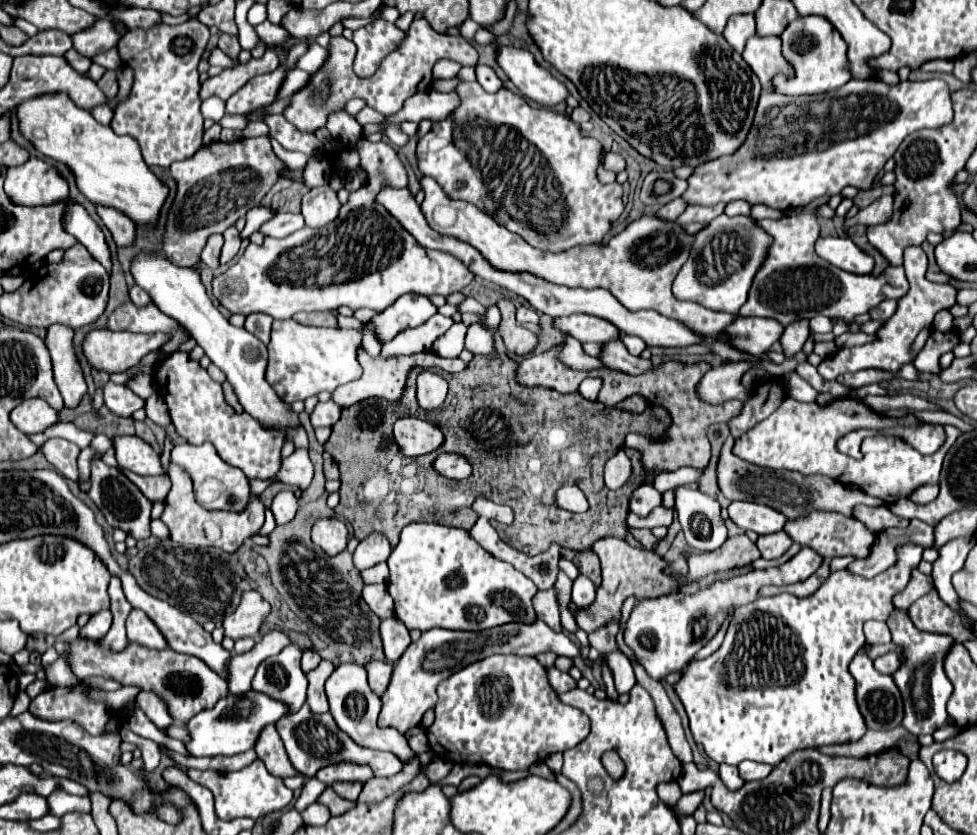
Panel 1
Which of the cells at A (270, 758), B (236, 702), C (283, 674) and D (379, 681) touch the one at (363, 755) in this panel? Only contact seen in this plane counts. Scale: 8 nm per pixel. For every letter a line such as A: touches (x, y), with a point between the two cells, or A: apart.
A: touches (286, 751)
B: touches (282, 717)
C: touches (297, 710)
D: apart

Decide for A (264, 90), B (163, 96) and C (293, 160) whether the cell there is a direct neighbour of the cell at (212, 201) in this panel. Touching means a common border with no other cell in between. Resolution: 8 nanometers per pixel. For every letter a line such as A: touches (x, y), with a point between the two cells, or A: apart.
A: apart
B: touches (186, 157)
C: touches (275, 153)

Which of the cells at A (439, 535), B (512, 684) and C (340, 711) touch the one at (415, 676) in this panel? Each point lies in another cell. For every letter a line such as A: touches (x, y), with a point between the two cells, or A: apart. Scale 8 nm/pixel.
A: touches (482, 629)
B: touches (476, 661)
C: touches (386, 726)

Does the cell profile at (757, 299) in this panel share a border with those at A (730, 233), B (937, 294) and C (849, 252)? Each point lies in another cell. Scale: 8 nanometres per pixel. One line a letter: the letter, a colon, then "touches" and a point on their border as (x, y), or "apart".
A: touches (759, 266)
B: touches (907, 283)
C: touches (835, 265)

